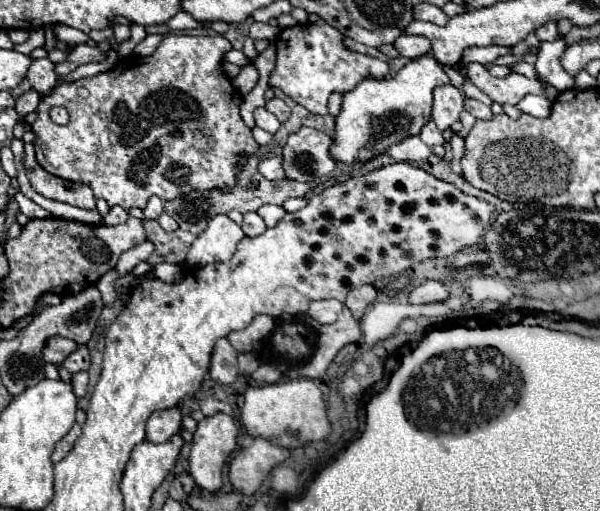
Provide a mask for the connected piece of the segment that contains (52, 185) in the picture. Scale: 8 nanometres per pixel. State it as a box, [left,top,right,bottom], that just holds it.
[24,143,96,209]

